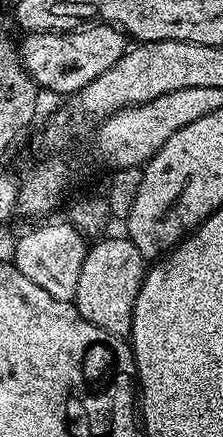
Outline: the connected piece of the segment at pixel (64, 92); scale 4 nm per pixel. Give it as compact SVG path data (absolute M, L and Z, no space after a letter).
M96 21L91 25L81 27L84 27L81 31L57 29L55 31L34 31L23 36L24 40L18 43L20 63L37 88L44 90L45 87L46 90L60 95L59 97L74 95L77 91L81 91L87 83L94 81L94 77L106 73L106 69L110 69L110 65L114 65L114 61L122 58L130 46L124 32L110 23Z

